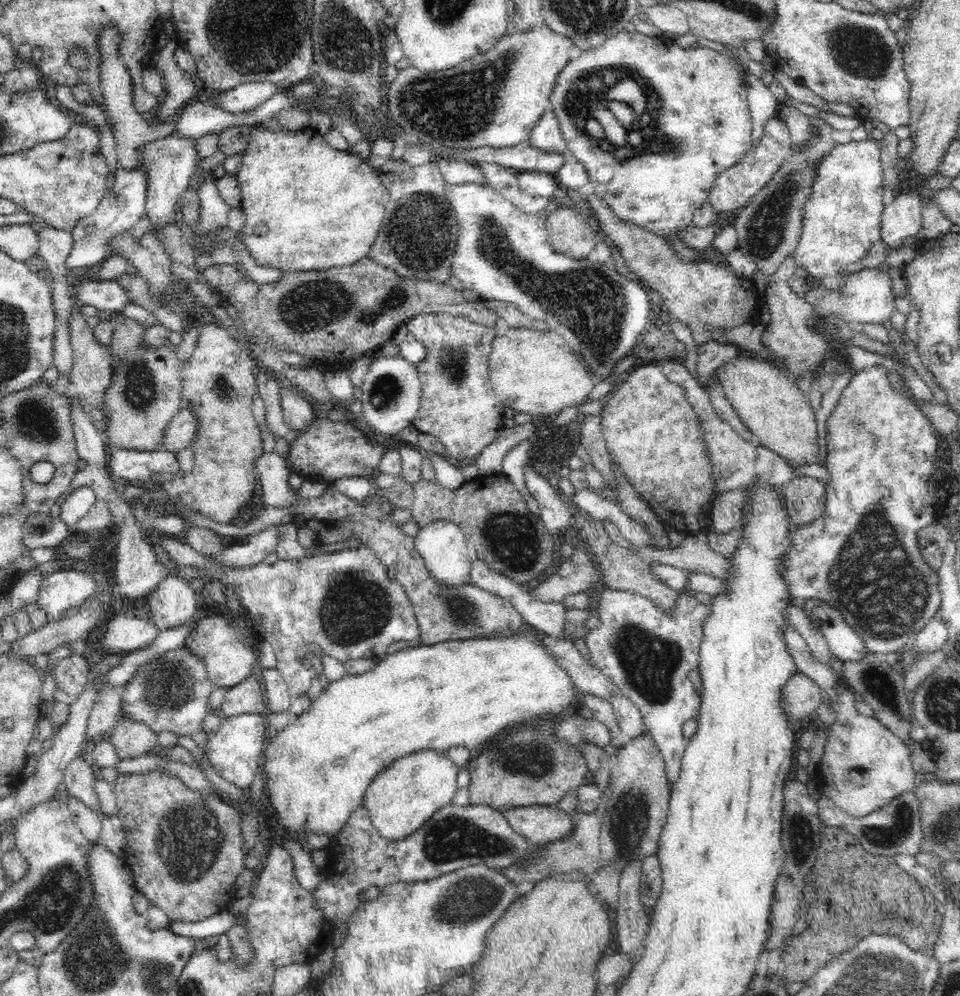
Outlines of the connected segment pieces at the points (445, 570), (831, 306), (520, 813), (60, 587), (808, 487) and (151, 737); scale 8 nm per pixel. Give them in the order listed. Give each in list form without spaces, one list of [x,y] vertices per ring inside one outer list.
[[[436,520],[422,526],[414,537],[415,551],[425,560],[430,577],[443,586],[460,586],[471,582],[472,550],[463,530],[451,520]]]
[[[869,268],[848,274],[844,280],[844,287],[836,291],[830,291],[822,284],[818,288],[812,288],[804,298],[816,312],[818,318],[826,318],[836,315],[842,324],[864,327],[870,325],[882,325],[890,321],[895,307],[892,294],[892,281],[886,270],[881,268]]]
[[[556,805],[524,806],[501,812],[514,833],[522,835],[536,846],[554,844],[574,832],[572,817]]]
[[[65,570],[44,577],[37,604],[46,612],[48,622],[56,622],[70,609],[90,600],[101,584],[88,573]]]
[[[797,477],[795,482],[786,483],[779,490],[784,495],[782,501],[790,513],[790,521],[797,526],[810,524],[826,508],[826,487],[818,478]]]
[[[119,715],[117,723],[106,737],[116,747],[122,759],[152,754],[157,749],[157,734],[141,722]]]

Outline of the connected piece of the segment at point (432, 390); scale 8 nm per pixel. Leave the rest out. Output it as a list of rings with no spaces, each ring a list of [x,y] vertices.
[[[448,314],[419,315],[405,323],[409,335],[426,349],[426,358],[417,365],[422,394],[414,428],[440,440],[450,460],[478,456],[504,429],[504,404],[494,393],[489,378],[494,328]]]

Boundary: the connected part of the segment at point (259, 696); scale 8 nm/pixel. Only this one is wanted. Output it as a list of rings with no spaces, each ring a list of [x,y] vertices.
[[[252,674],[236,686],[227,689],[218,708],[218,714],[226,718],[246,713],[266,714],[264,698],[260,680]]]

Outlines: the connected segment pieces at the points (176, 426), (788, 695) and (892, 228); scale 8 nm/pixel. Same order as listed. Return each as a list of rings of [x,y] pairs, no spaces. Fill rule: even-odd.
[[[182,408],[174,418],[170,420],[170,425],[165,431],[163,444],[160,452],[172,451],[178,453],[182,449],[192,445],[194,438],[199,432],[198,417],[190,409]]]
[[[796,670],[782,688],[782,707],[790,721],[799,721],[804,716],[816,712],[824,701],[823,690],[801,671]]]
[[[914,193],[895,194],[892,203],[883,206],[881,214],[881,239],[889,252],[898,248],[905,238],[917,235],[922,228],[921,197]]]

